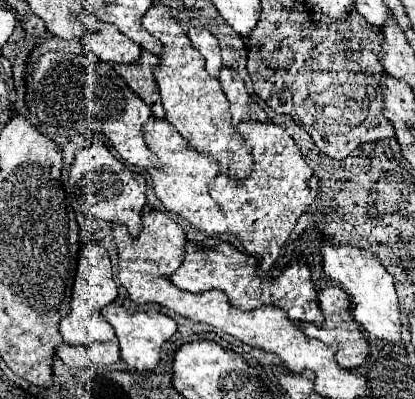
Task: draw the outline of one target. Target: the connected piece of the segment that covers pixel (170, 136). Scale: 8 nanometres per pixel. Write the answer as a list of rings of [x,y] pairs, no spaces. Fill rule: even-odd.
[[[155,119],[155,121],[145,125],[145,141],[147,141],[149,149],[159,157],[159,161],[163,165],[161,171],[159,169],[147,169],[151,179],[153,179],[153,185],[155,185],[153,187],[155,195],[163,203],[163,207],[167,211],[171,211],[171,213],[177,213],[181,219],[189,221],[189,225],[193,225],[195,229],[203,231],[209,237],[225,235],[227,233],[225,217],[223,217],[221,209],[217,207],[217,203],[209,195],[211,179],[215,175],[219,175],[219,173],[227,173],[225,163],[221,163],[221,167],[219,167],[217,161],[191,151],[187,141],[165,119]]]

